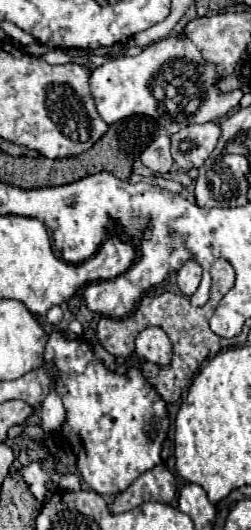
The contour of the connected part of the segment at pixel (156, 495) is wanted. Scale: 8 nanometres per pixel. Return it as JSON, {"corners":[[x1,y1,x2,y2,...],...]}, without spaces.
{"corners":[[159,464,153,470,141,474,127,490,119,492,115,500,109,504,109,512,121,514,145,502,171,504,175,500,175,494,177,494,175,476,169,472,165,464]]}

